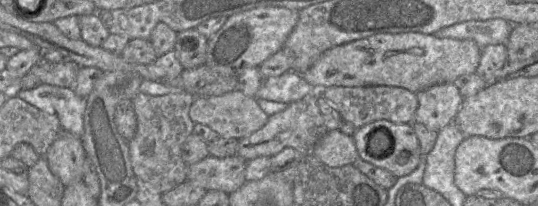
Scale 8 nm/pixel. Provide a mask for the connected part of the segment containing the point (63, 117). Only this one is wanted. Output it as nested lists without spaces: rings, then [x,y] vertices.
[[[44,83],[30,90],[20,90],[17,97],[44,112],[57,115],[61,129],[82,141],[86,98],[78,96],[71,88]]]

